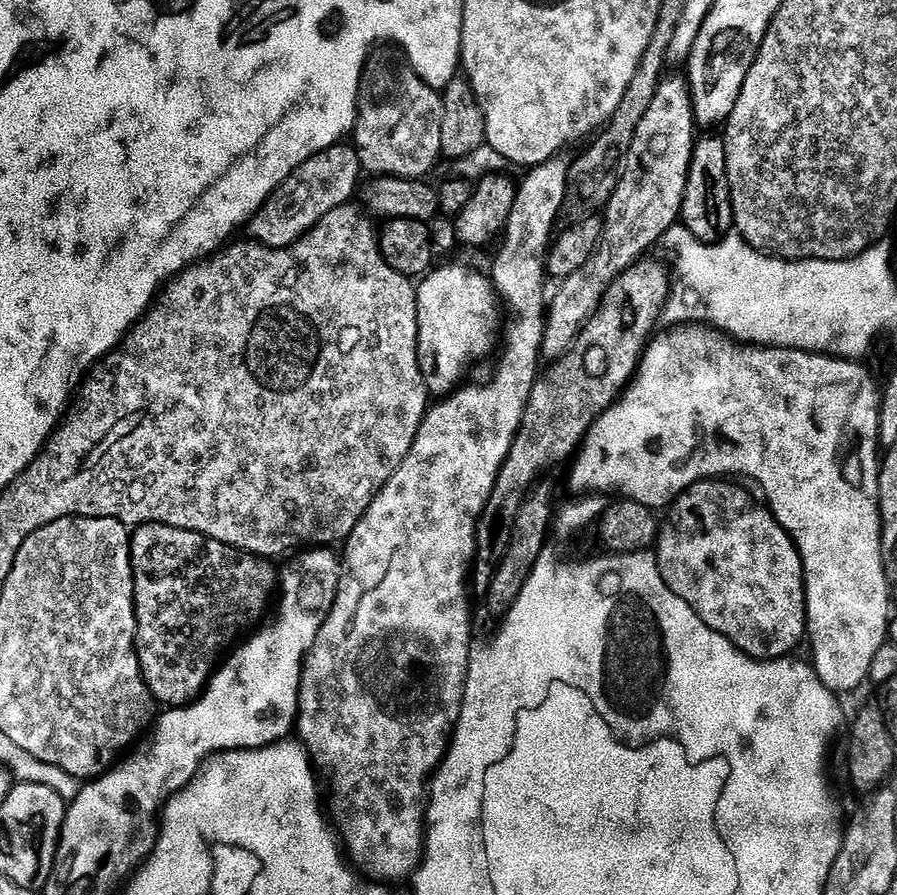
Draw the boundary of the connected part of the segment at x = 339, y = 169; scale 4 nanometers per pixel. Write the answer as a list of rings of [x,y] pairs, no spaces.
[[[344,142],[309,158],[252,213],[246,224],[246,231],[252,235],[249,237],[267,248],[288,248],[295,240],[303,238],[317,222],[330,214],[330,210],[353,199],[352,166],[354,167],[354,152]]]

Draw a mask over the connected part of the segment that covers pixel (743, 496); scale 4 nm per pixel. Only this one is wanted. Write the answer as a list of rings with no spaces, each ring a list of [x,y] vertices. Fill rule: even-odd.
[[[713,478],[710,480],[700,480],[694,486],[690,486],[680,497],[672,501],[667,509],[668,521],[663,521],[658,532],[658,539],[654,545],[654,555],[656,565],[666,582],[666,586],[682,602],[686,602],[718,634],[722,634],[736,647],[739,652],[754,660],[779,660],[787,657],[800,644],[800,639],[805,639],[808,630],[808,603],[804,600],[804,567],[800,561],[800,552],[796,548],[796,543],[788,537],[786,531],[765,505],[754,502],[746,490],[739,487],[736,482],[729,482],[724,478]]]

